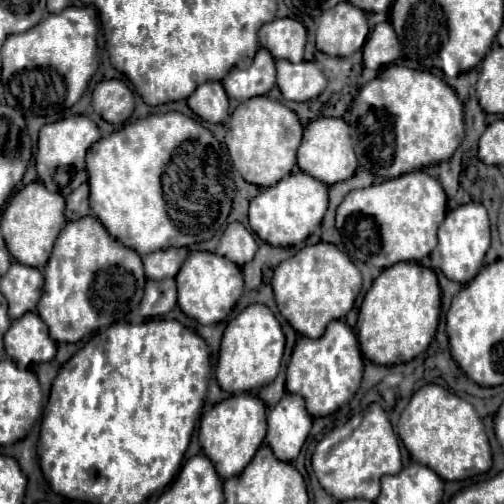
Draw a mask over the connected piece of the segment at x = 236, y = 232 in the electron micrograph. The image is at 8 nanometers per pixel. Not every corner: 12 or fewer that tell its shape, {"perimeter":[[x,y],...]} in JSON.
{"perimeter":[[241,222],[225,228],[217,254],[237,266],[251,262],[257,242]]}

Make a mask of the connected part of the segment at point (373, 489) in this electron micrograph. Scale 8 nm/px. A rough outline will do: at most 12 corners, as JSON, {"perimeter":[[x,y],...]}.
{"perimeter":[[371,404],[353,432],[331,430],[313,452],[337,500],[375,500],[399,474],[399,440]]}

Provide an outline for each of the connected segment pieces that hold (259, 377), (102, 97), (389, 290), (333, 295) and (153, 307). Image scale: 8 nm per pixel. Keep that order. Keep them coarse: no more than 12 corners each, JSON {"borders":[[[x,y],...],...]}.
{"borders":[[[265,304],[225,328],[215,370],[233,394],[275,380],[285,336]],[[121,80],[93,88],[95,112],[123,124],[133,114],[133,92]],[[417,262],[385,268],[365,294],[357,338],[375,364],[423,354],[441,290]],[[319,242],[273,272],[279,312],[319,338],[343,320],[361,272]],[[173,278],[149,280],[141,300],[145,318],[161,318],[177,304]]]}

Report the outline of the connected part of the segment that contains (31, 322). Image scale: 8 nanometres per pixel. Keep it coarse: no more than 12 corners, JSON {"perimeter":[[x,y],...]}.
{"perimeter":[[29,312],[5,332],[5,352],[25,368],[57,352],[45,322]]}

